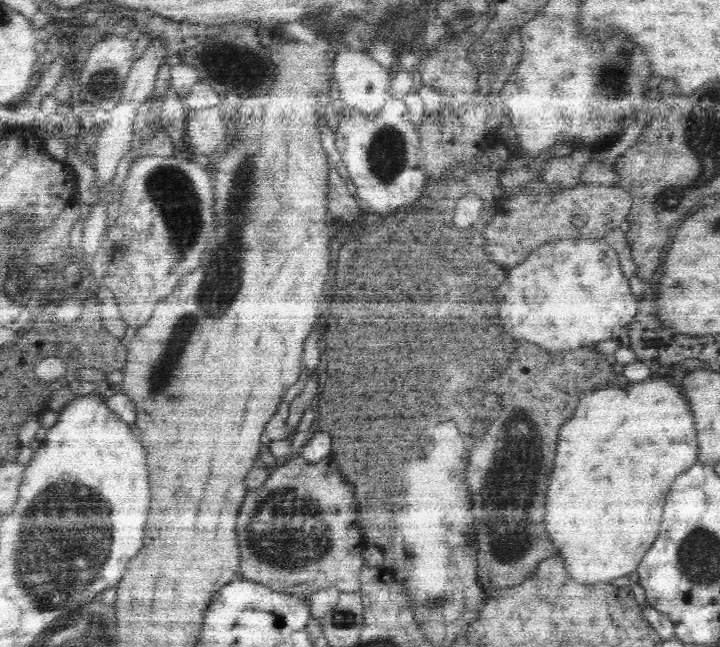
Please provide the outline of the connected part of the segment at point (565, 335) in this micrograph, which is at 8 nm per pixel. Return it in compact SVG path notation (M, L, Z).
M556 238L534 252L522 264L510 270L506 282L498 288L500 324L520 342L529 342L553 354L566 353L600 340L615 339L638 312L638 300L620 270L619 256L603 238Z

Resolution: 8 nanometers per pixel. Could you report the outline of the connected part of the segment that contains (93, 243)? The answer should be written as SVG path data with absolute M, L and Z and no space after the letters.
M100 199L90 210L87 219L83 221L83 234L81 249L90 256L96 254L102 246L102 236L106 231L106 218L108 218L108 205L110 201Z

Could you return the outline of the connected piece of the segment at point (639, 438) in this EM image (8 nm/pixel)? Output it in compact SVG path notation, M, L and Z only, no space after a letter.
M650 378L645 381L639 383L630 383L630 386L622 387L610 387L605 389L596 389L595 391L589 392L586 395L582 396L582 398L578 401L578 408L576 408L576 414L574 414L574 418L570 420L570 422L566 422L564 426L562 426L562 430L560 430L560 440L558 440L558 454L556 454L556 462L554 462L554 472L552 472L552 476L550 476L550 486L548 486L548 500L546 500L546 510L544 512L544 522L546 526L546 530L548 530L548 536L552 538L552 542L554 542L554 546L558 548L558 552L564 556L564 562L566 562L566 567L570 576L579 583L608 583L610 580L614 580L614 578L622 578L624 576L627 579L634 577L640 562L644 559L644 556L648 553L648 549L651 548L653 542L658 539L660 535L661 521L664 511L664 502L666 502L666 494L670 492L672 487L672 483L675 481L675 478L679 476L679 473L688 470L692 464L696 463L699 458L699 444L697 441L697 430L695 427L694 413L690 409L690 404L688 405L689 400L684 398L682 389L678 384L668 382L667 379L663 378Z

